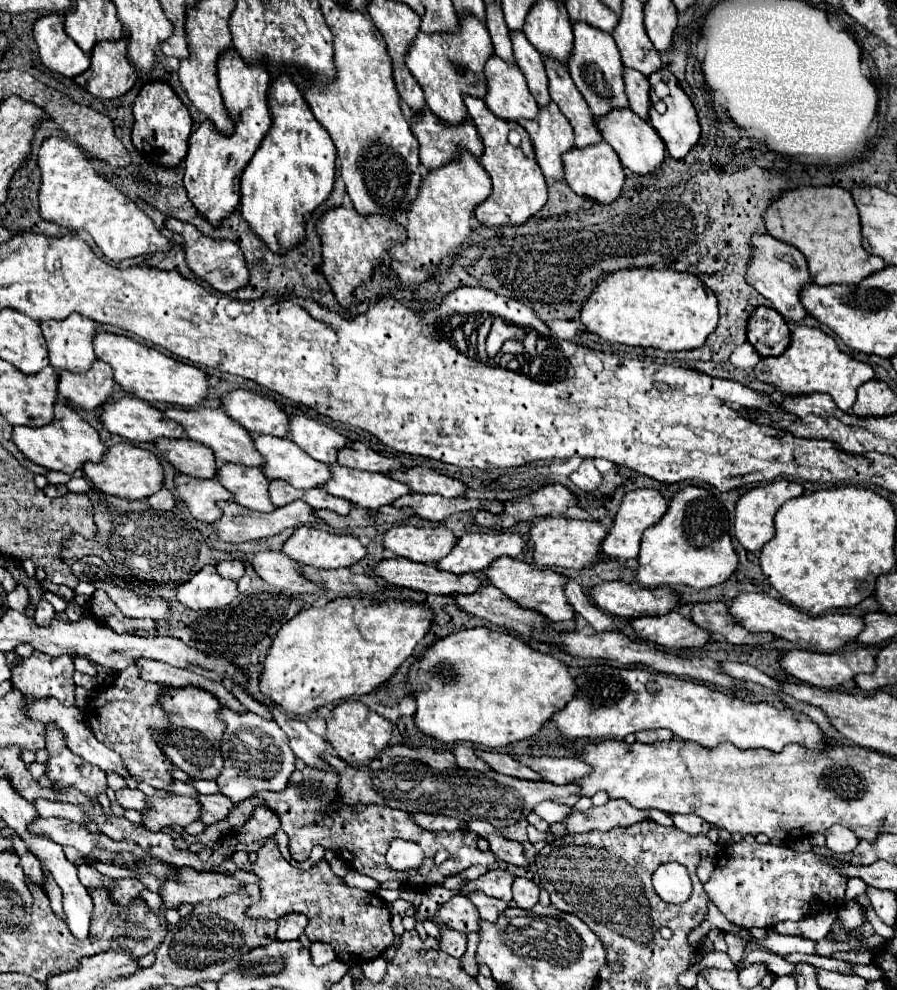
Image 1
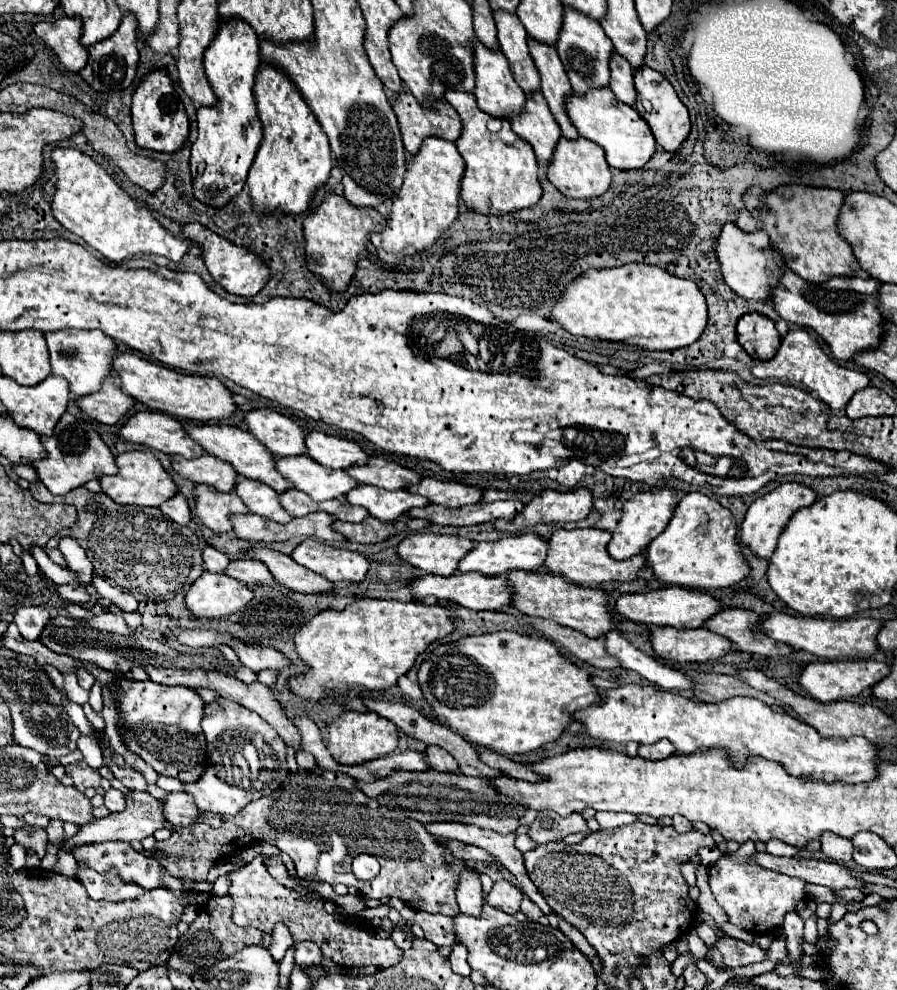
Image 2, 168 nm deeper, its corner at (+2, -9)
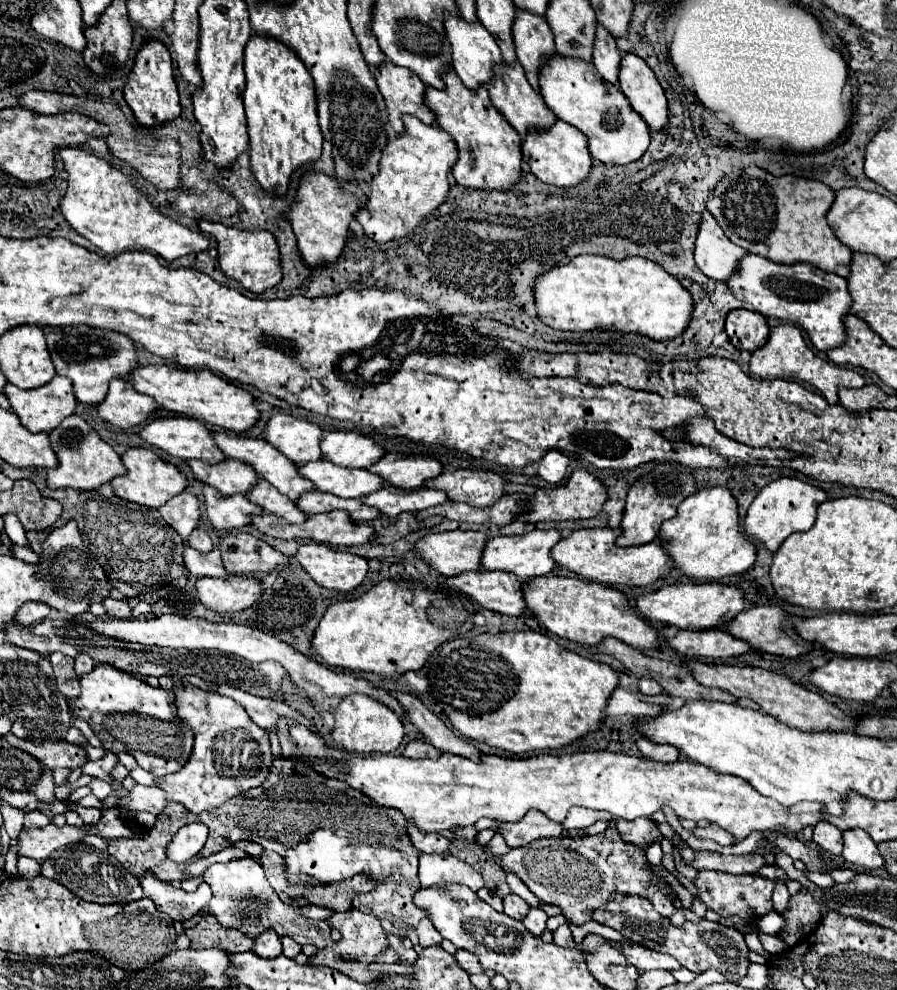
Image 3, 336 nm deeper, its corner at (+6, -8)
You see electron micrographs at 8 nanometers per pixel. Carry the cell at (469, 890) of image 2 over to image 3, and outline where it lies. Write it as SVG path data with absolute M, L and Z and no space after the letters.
M419 855L419 881L421 887L435 887L437 883L461 883L471 891L479 891L483 887L483 877L473 871L471 865L459 861L453 855Z

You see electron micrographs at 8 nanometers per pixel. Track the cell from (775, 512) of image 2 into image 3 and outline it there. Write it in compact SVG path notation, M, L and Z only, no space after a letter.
M789 477L775 479L769 485L765 485L753 499L745 517L745 533L761 541L769 551L777 551L791 533L809 531L813 527L817 519L817 507L827 499L827 493L811 483L803 483L799 479Z

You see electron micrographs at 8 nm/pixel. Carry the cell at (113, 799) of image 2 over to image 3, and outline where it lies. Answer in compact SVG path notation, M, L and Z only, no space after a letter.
M93 779L93 781L89 783L89 789L91 789L91 793L93 793L97 799L101 799L101 801L111 795L111 785L109 785L107 781L103 781L103 779Z

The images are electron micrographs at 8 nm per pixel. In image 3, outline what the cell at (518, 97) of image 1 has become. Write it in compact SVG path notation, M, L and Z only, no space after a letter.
M445 13L445 33L447 39L451 43L451 55L453 55L453 69L457 71L457 75L461 77L461 81L469 87L469 89L477 89L479 85L485 85L493 79L493 65L501 63L501 51L497 47L495 37L479 23L469 23L463 21L461 17L453 17L449 13Z

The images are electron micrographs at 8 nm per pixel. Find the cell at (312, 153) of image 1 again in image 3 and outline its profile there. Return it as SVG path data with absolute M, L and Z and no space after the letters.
M251 35L245 47L245 75L247 75L247 89L243 93L245 111L247 111L247 127L249 127L249 159L251 171L261 187L269 193L285 195L291 173L321 157L321 129L315 113L315 87L308 69L303 69L303 61L297 54L287 47L279 45L279 41L267 41L267 37Z

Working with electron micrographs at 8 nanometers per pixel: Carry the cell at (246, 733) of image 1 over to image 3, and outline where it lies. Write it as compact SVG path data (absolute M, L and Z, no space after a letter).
M191 683L171 689L177 703L177 715L195 735L191 757L179 773L155 779L155 785L167 793L167 801L181 803L191 813L201 813L207 807L219 807L231 797L261 785L273 761L267 733L259 729L243 707L229 697L203 691Z

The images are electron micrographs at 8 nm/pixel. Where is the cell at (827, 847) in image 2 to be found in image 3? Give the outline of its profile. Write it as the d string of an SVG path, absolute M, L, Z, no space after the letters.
M819 821L815 825L815 831L813 831L813 841L825 849L827 853L831 855L841 855L841 849L843 849L843 839L841 839L841 831L831 825L829 821Z

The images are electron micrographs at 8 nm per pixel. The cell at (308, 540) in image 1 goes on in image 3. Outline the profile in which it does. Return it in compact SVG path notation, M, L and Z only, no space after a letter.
M307 543L297 551L307 575L327 589L353 591L367 575L367 559L349 551L335 551L323 543Z

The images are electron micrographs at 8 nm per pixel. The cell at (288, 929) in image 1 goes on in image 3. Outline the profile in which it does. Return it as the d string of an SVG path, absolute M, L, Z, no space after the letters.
M273 929L263 931L263 933L255 939L253 953L257 953L259 957L265 957L265 959L275 959L275 957L279 957L279 955L281 955L281 941L279 941L277 933L275 933Z

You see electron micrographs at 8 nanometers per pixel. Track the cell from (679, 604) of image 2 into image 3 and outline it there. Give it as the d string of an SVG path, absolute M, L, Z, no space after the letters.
M717 581L699 585L679 583L639 597L637 607L651 621L661 621L667 625L675 625L679 629L713 629L725 627L745 609L745 593L735 585L725 585Z

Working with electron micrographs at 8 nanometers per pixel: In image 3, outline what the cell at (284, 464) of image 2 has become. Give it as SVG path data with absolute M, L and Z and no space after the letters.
M325 459L305 463L299 467L301 475L315 483L315 489L333 493L337 497L365 497L385 485L383 477L367 469L349 469L329 463Z

